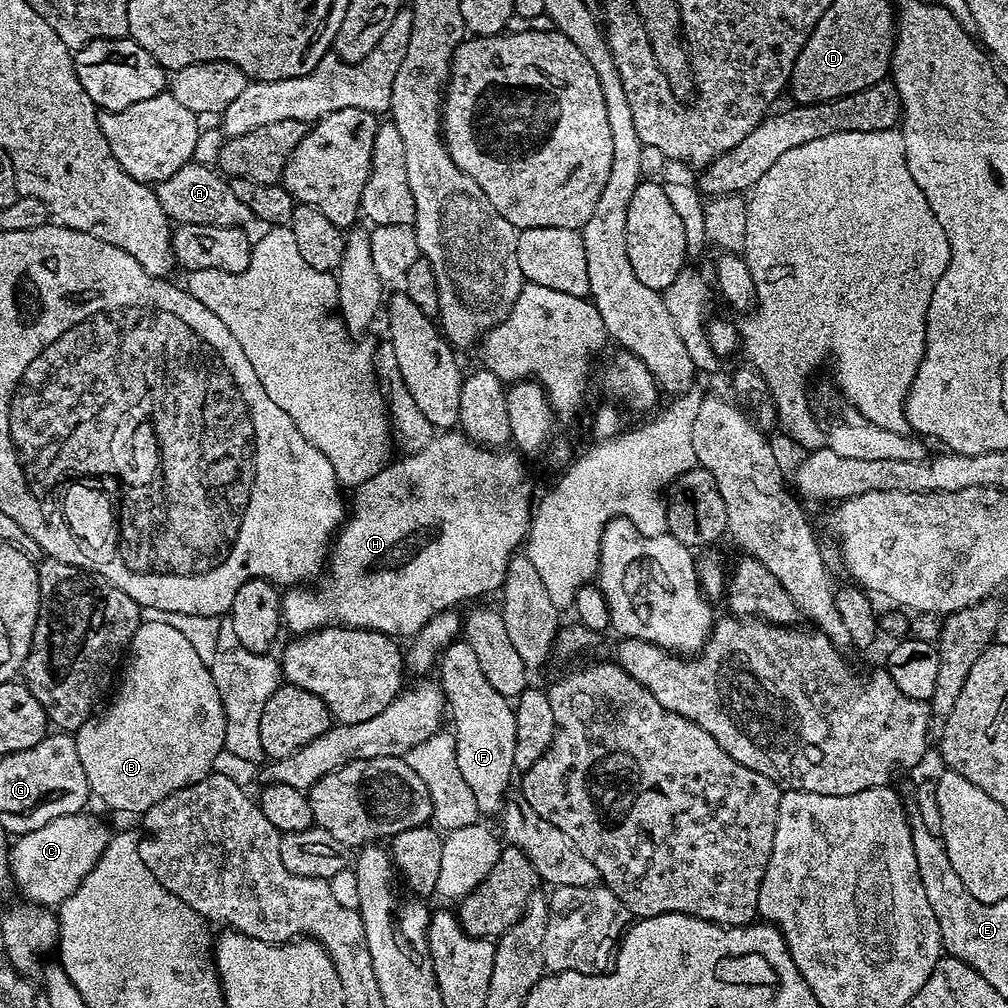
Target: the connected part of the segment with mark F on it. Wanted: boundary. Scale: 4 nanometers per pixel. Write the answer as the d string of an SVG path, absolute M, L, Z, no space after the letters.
M460 638L449 648L444 649L438 660L438 683L446 699L446 708L450 713L451 731L455 735L458 767L462 772L466 785L473 791L474 799L481 813L499 813L506 801L508 783L516 772L514 766L514 738L516 737L516 710L513 701L507 696L498 694L494 686L490 686L486 674L482 674L482 666L478 662L478 654L468 644L467 640Z

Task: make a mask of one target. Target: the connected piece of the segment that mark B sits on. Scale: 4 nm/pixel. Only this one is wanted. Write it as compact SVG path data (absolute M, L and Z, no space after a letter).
M162 618L145 619L137 626L123 672L124 681L120 689L119 684L115 689L112 705L104 713L93 715L74 735L91 795L116 812L143 814L170 794L210 775L217 767L216 759L225 751L227 718L210 668L203 664L189 639Z

